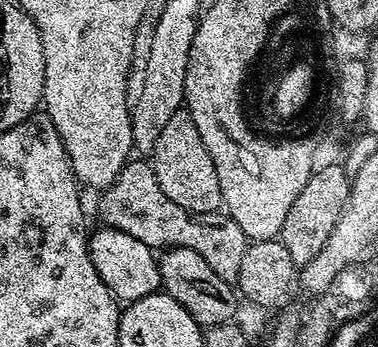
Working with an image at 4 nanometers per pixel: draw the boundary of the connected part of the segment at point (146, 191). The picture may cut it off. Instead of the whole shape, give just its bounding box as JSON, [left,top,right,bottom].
[102,160,249,283]

